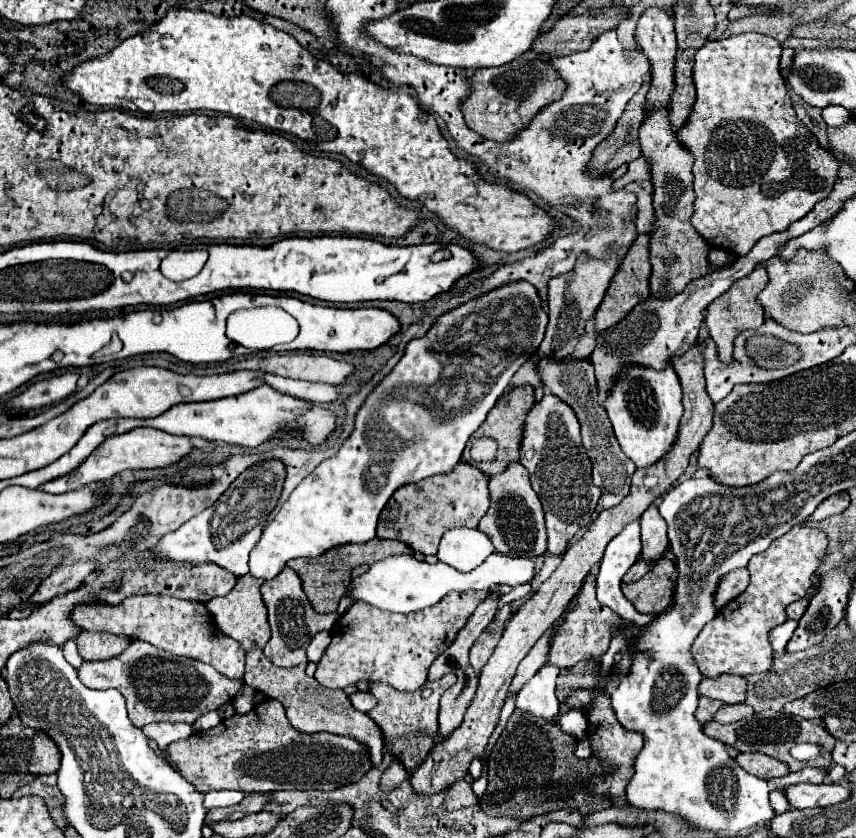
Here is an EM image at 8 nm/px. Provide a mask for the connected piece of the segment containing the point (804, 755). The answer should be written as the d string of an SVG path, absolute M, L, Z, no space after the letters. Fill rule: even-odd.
M797 744L795 748L791 748L791 756L797 760L811 760L821 756L821 746L815 744Z

